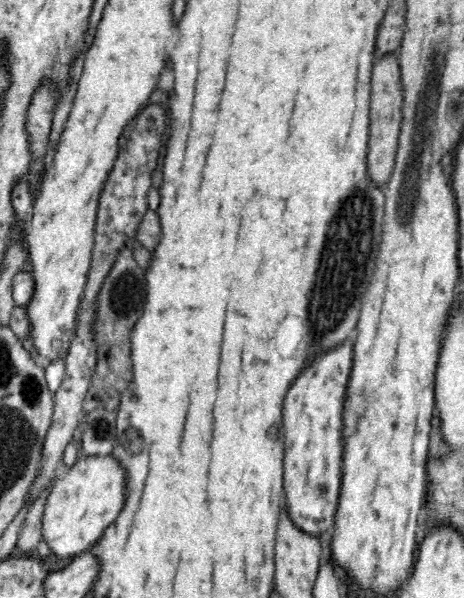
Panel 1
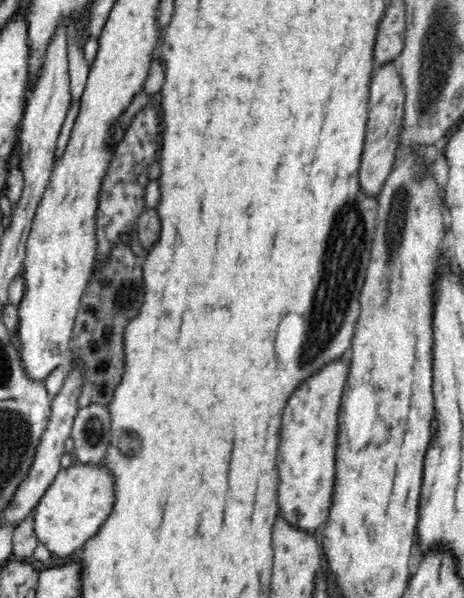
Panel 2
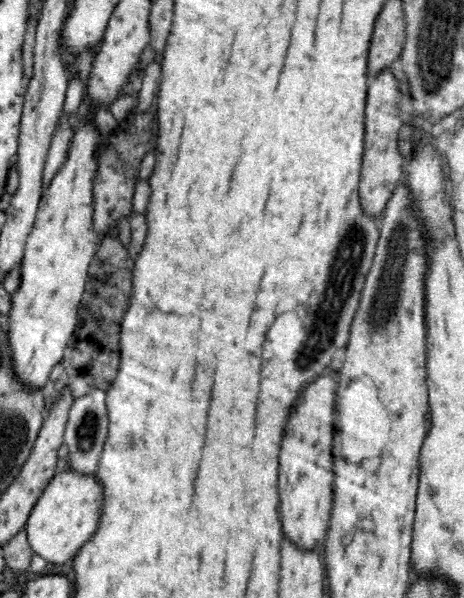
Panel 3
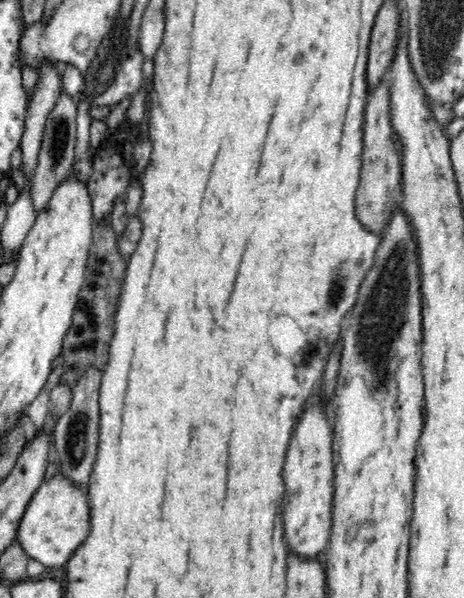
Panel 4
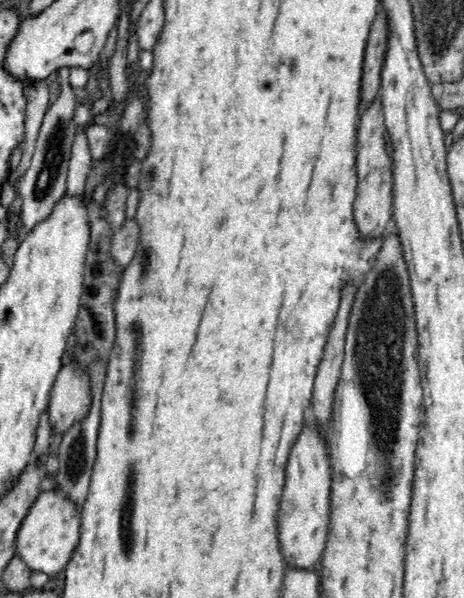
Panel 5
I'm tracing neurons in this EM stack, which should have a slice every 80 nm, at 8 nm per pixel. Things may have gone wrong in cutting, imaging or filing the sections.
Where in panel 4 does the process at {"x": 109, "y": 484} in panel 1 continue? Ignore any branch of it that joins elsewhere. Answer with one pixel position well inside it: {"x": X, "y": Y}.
{"x": 55, "y": 521}

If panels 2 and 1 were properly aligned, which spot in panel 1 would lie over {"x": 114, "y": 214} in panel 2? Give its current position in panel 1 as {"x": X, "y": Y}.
{"x": 111, "y": 214}

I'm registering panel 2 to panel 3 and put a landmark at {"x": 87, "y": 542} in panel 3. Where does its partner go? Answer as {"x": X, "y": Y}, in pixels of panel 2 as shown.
{"x": 87, "y": 539}

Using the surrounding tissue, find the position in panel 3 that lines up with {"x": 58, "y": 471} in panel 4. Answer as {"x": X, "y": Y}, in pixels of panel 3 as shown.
{"x": 60, "y": 472}

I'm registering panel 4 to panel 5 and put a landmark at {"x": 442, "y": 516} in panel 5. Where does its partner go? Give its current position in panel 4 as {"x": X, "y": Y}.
{"x": 443, "y": 512}

